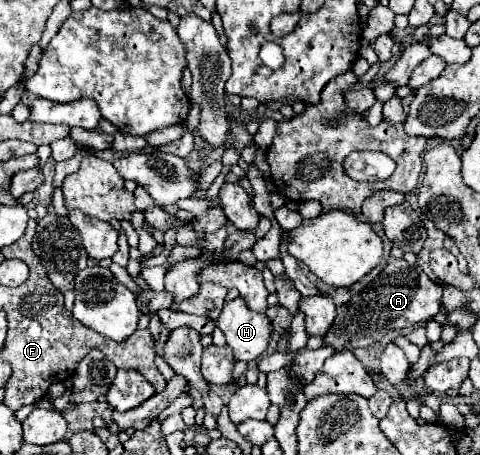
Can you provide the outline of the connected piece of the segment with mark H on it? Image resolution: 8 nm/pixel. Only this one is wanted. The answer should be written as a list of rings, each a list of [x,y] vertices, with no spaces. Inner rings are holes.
[[[240,296],[224,304],[218,316],[218,328],[224,332],[236,360],[244,362],[256,360],[266,350],[272,332],[268,316],[250,310]]]

